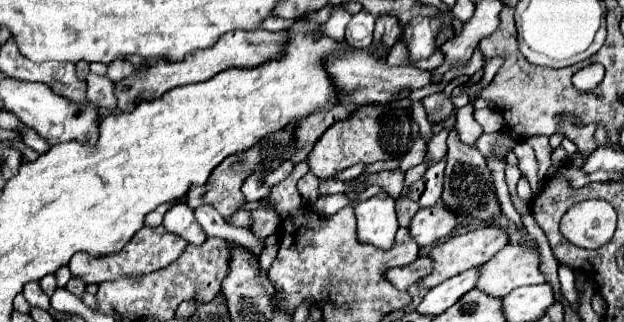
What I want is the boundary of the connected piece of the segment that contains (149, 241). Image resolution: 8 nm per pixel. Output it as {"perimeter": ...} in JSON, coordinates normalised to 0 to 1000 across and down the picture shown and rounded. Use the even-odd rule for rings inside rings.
{"perimeter":[[[258,702],[248,708],[226,708],[197,770],[197,783],[184,783],[184,795],[165,795],[159,807],[152,807],[149,795],[139,795],[136,783],[123,783],[114,807],[111,807],[111,832],[114,851],[123,863],[133,863],[136,882],[162,882],[168,870],[184,870],[191,857],[226,857],[226,851],[239,851],[245,839],[258,839],[268,832],[274,814],[284,807],[284,795],[293,783],[293,770],[300,770],[300,745],[264,720]]]}

